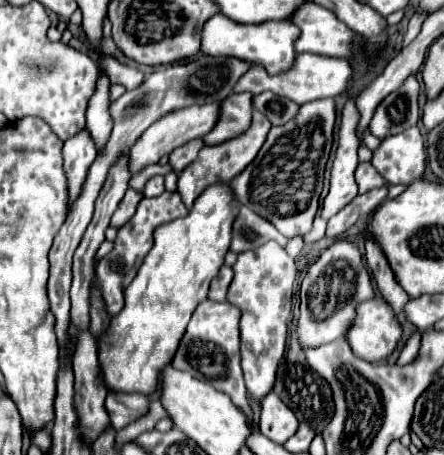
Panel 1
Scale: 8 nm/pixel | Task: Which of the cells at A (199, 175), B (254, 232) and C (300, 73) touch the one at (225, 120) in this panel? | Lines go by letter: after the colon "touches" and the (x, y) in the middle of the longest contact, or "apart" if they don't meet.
A: touches (235, 136)
B: apart
C: touches (243, 92)

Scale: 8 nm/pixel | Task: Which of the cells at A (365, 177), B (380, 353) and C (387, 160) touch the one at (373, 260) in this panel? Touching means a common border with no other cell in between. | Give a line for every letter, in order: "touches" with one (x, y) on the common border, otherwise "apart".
A: apart
B: touches (386, 302)
C: apart

